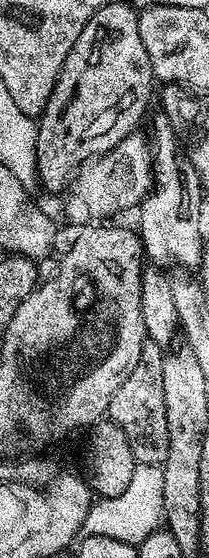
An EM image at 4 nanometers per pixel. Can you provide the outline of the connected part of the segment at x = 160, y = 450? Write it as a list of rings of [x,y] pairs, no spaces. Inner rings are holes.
[[[146,341],[137,364],[122,379],[120,388],[116,388],[110,401],[108,418],[127,436],[132,456],[139,466],[161,466],[168,456],[168,412],[164,412],[163,357],[163,347]]]

